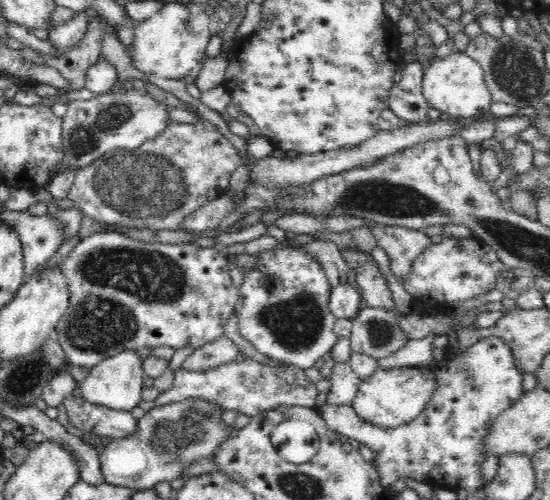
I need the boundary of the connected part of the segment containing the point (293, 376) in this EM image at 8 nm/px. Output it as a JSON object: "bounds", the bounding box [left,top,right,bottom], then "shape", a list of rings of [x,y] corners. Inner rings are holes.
{"bounds":[155,352,319,417],"shape":[[[239,352],[236,360],[226,362],[206,372],[192,372],[192,370],[178,370],[174,374],[174,381],[165,392],[160,393],[155,400],[155,407],[178,403],[187,399],[202,399],[224,411],[234,411],[249,417],[270,412],[280,406],[302,406],[313,409],[319,392],[316,383],[312,383],[305,374],[305,370],[292,365],[284,368],[272,368],[250,360]]]}

